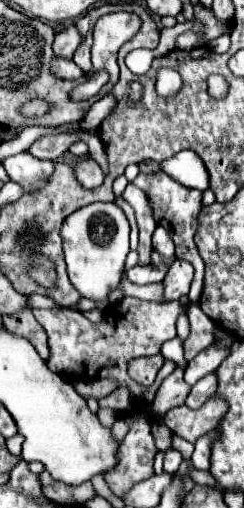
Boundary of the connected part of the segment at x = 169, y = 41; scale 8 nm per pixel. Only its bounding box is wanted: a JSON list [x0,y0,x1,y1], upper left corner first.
[155,21,191,55]

